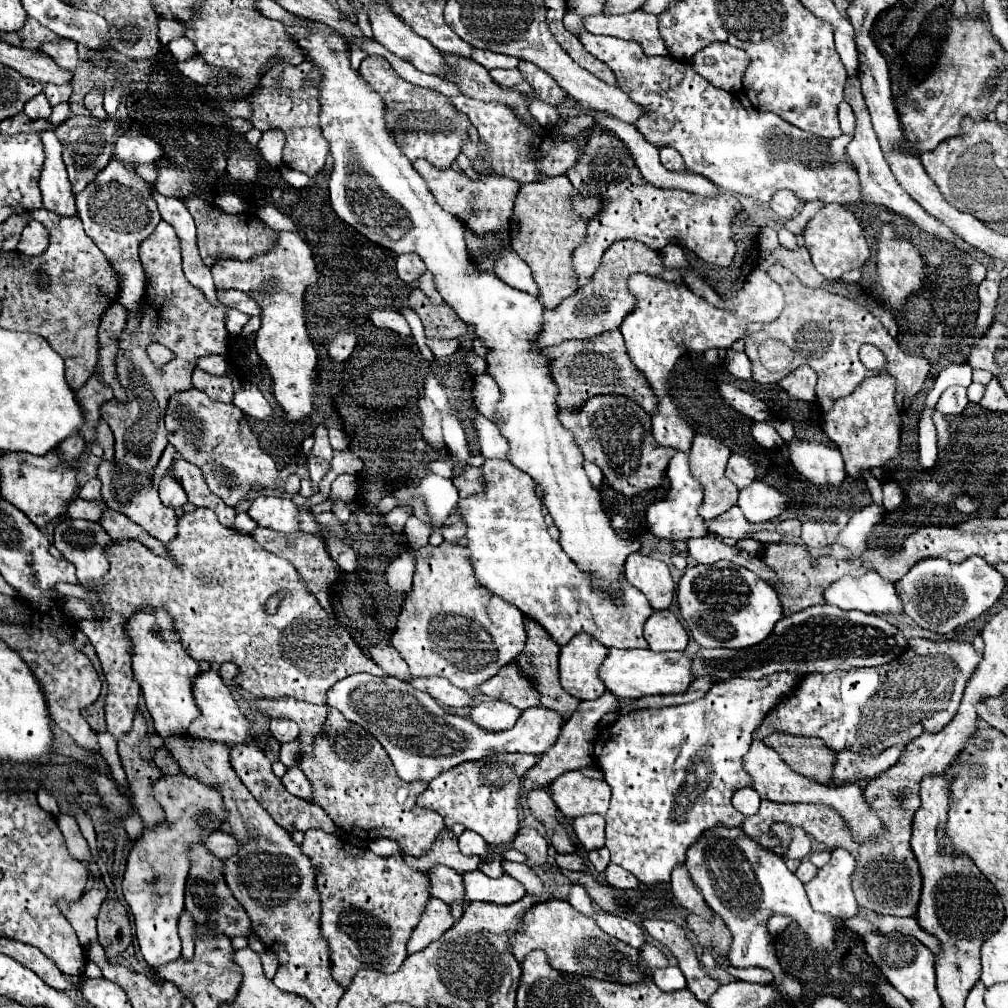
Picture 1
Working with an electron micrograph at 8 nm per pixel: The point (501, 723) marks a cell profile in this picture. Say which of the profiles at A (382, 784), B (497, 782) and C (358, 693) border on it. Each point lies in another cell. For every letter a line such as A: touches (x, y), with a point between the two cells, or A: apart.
A: apart
B: apart
C: touches (492, 731)

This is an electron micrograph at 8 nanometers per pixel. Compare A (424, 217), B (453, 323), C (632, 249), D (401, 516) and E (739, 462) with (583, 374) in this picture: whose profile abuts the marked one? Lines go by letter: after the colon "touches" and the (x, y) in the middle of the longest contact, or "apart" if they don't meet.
A: touches (551, 378)
B: apart
C: touches (580, 339)
D: apart
E: apart

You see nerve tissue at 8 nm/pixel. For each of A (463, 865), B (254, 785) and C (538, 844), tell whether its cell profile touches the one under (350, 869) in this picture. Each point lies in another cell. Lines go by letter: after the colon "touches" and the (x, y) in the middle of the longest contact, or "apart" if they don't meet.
A: touches (413, 866)
B: touches (324, 831)
C: apart

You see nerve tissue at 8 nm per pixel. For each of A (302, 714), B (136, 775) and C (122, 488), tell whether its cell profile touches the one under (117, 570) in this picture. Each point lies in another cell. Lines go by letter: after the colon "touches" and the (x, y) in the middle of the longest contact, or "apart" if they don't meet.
A: touches (291, 697)
B: touches (131, 725)
C: touches (177, 531)

